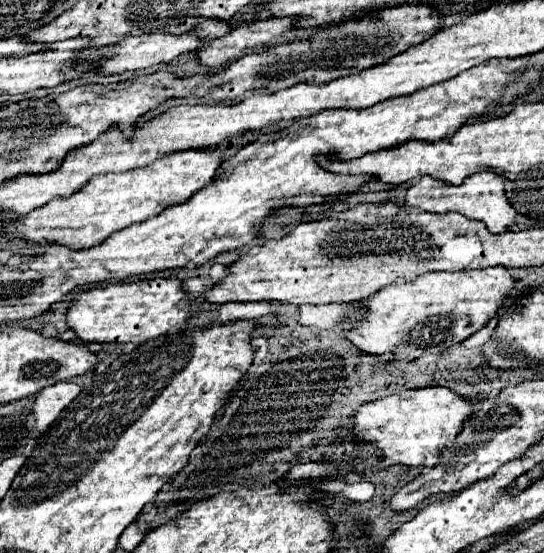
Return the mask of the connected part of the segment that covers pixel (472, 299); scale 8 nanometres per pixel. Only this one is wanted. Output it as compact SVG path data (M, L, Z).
M487 267L479 271L457 271L457 273L425 273L415 281L395 281L387 285L373 297L361 301L365 309L363 321L347 331L347 339L361 351L369 355L393 353L393 361L413 361L419 357L439 357L453 343L465 341L469 335L477 333L485 323L497 313L497 307L505 301L509 291L515 289L515 279L505 267Z

